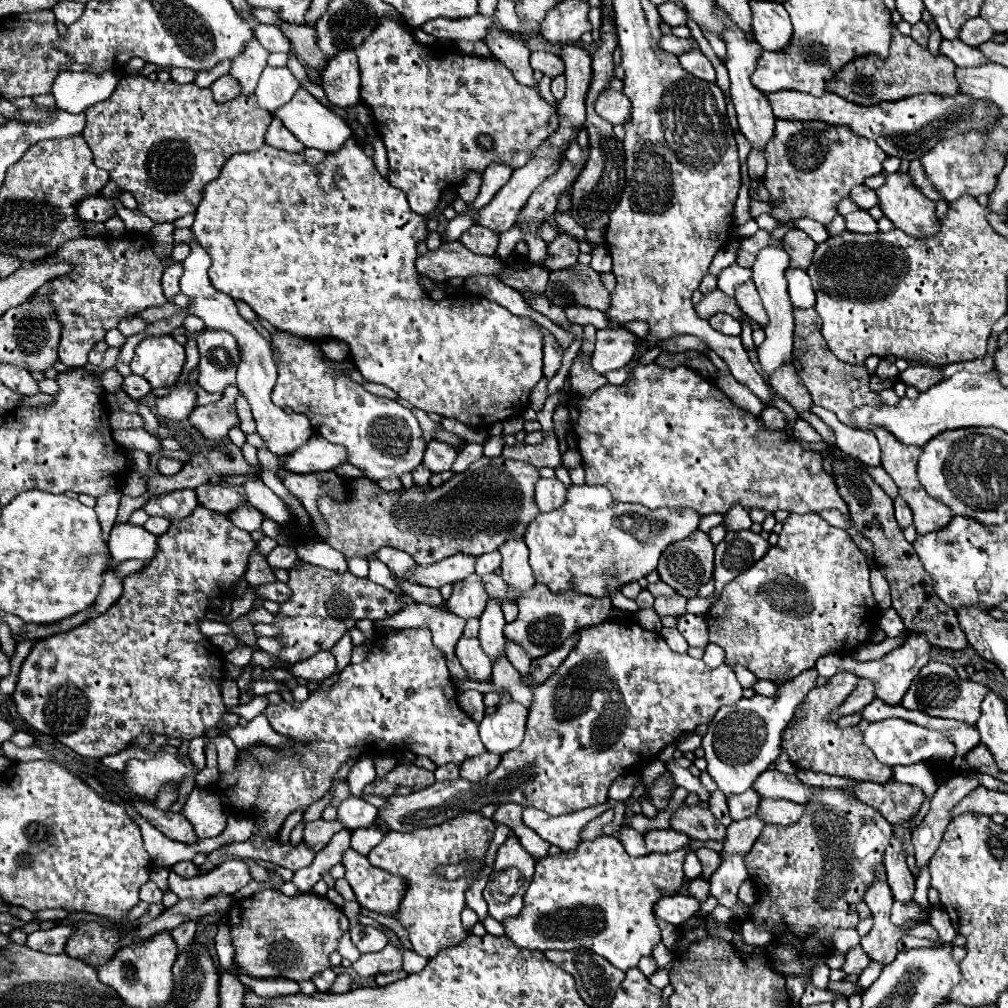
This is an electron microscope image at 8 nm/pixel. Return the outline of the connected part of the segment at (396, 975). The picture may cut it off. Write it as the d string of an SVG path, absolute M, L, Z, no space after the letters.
M397 970L397 972L385 972L385 974L375 976L375 982L377 982L377 986L389 986L389 984L393 984L393 982L397 982L397 980L405 978L405 976L407 976L407 972L403 972L403 970Z

